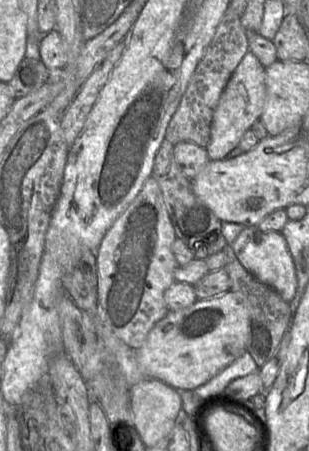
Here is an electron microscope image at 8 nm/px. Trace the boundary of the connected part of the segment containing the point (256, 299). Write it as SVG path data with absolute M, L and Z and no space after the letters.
M231 245L223 249L226 253L226 269L230 280L230 290L240 293L247 302L249 310L250 327L246 350L253 357L258 368L261 368L277 351L282 338L291 323L291 309L289 302L286 302L273 288L256 279L238 260Z

